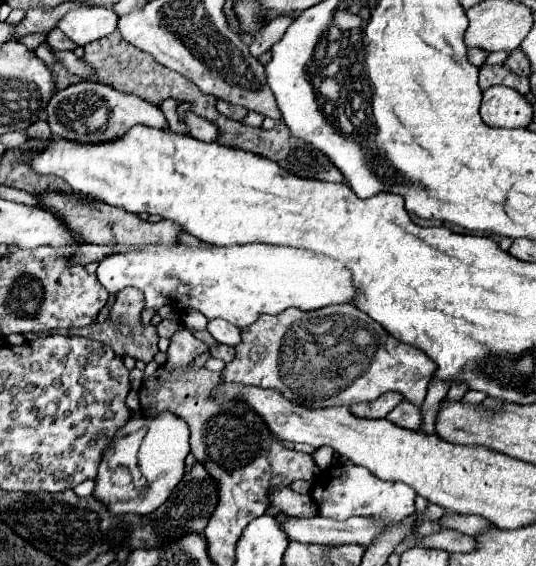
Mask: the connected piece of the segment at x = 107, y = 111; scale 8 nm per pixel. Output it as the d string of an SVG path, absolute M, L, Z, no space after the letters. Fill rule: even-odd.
M79 82L73 84L61 92L57 92L49 104L47 104L47 122L57 138L65 140L75 140L79 144L99 144L107 140L115 140L127 132L127 128L135 124L151 126L151 128L163 128L167 130L169 124L163 116L163 112L153 106L151 102L135 96L135 94L125 94L119 92L111 86L97 84L97 82ZM93 120L99 120L99 128L93 124Z

